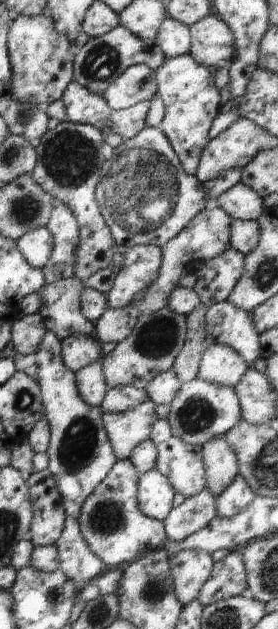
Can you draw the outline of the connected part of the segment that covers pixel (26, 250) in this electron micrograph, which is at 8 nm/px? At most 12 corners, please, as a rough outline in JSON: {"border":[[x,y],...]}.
{"border":[[47,227],[16,240],[24,259],[39,270],[52,255]]}

